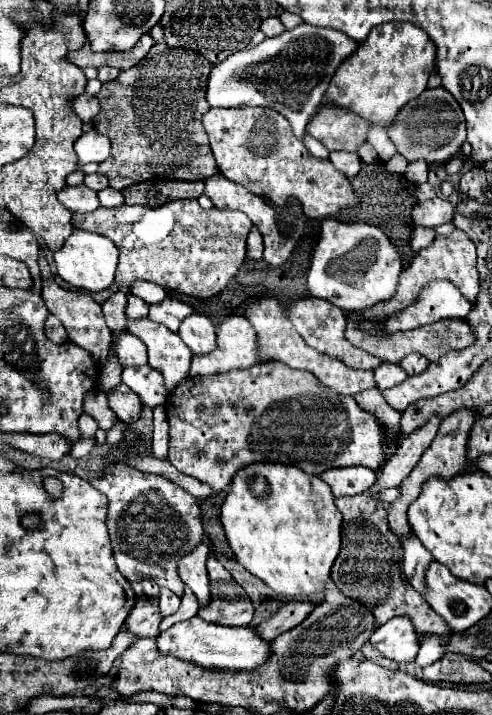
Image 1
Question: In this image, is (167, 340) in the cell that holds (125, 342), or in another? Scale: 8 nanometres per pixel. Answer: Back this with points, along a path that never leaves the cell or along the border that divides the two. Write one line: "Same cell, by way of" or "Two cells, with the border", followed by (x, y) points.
Two cells, with the border (126, 330), (128, 331), (128, 333), (132, 333), (132, 335), (136, 335), (136, 337), (139, 337), (145, 343), (148, 354), (147, 364)

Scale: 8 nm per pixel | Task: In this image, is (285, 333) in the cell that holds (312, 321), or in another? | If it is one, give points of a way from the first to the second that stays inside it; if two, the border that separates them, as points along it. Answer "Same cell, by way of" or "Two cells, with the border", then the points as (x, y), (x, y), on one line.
Two cells, with the border (287, 305), (292, 325), (310, 347), (320, 351), (321, 354), (333, 355), (352, 369), (374, 372)

